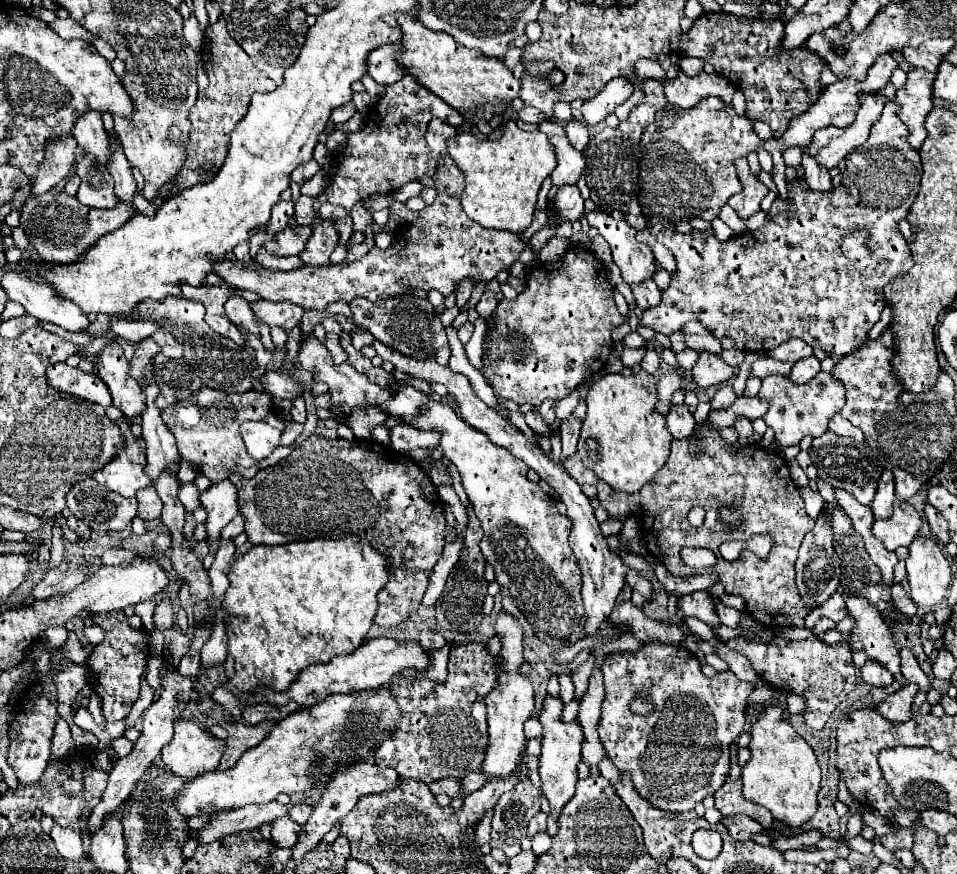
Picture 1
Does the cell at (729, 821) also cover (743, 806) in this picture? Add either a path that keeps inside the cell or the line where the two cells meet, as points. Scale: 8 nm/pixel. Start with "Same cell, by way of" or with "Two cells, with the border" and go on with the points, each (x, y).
Two cells, with the border (724, 817), (731, 815), (746, 815), (750, 816), (751, 819), (757, 820), (760, 824), (762, 824), (764, 828), (773, 827)

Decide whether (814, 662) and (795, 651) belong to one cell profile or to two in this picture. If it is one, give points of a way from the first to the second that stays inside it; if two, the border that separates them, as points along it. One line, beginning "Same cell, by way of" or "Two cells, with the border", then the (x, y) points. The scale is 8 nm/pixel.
Same cell, by way of (808, 660)

